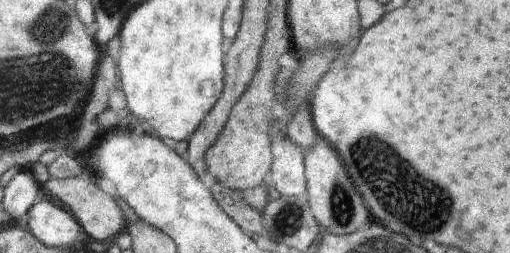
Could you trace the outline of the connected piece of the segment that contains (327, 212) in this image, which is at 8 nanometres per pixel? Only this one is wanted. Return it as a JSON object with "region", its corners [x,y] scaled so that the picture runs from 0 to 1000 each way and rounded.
{"region":[[[629,538],[620,549],[620,565],[608,589],[594,597],[596,644],[602,664],[602,798],[616,842],[618,866],[627,877],[627,897],[643,925],[686,929],[698,909],[706,909],[710,889],[722,881],[725,834],[710,802],[706,771],[694,747],[694,723],[678,692],[678,660],[663,636],[659,605],[639,573],[639,557]]]}

